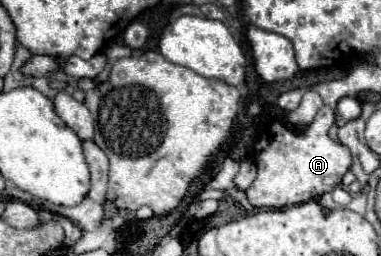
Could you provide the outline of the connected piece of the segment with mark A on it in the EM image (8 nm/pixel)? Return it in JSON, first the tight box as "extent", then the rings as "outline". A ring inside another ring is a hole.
{"extent":[248,105,352,209],"outline":[[[324,105],[314,121],[308,125],[306,133],[298,133],[282,123],[272,125],[272,133],[264,133],[256,145],[256,167],[258,177],[248,189],[248,199],[254,207],[280,209],[286,205],[296,205],[320,197],[340,185],[344,173],[352,165],[352,155],[346,145],[332,141],[328,129],[334,123],[334,109]]]}

